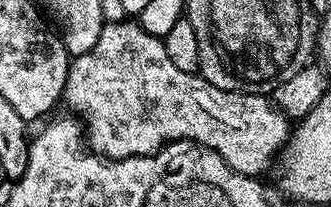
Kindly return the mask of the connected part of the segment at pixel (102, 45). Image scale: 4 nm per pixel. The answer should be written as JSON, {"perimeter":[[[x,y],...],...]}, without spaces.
{"perimeter":[[[128,19],[126,21],[108,21],[104,24],[101,35],[97,39],[97,43],[93,45],[93,51],[85,51],[85,55],[74,58],[67,67],[67,82],[63,88],[62,100],[67,101],[67,105],[72,114],[85,126],[85,141],[89,146],[90,152],[98,153],[104,159],[112,161],[120,161],[126,157],[147,157],[151,153],[162,149],[164,145],[171,144],[172,141],[196,141],[198,145],[209,147],[217,155],[221,155],[221,159],[225,159],[225,163],[233,171],[244,173],[246,177],[258,178],[259,173],[263,173],[271,165],[271,160],[276,160],[277,154],[286,145],[289,136],[289,118],[282,111],[275,108],[274,104],[266,96],[258,93],[230,93],[224,89],[213,87],[213,83],[209,83],[204,77],[194,73],[186,73],[179,70],[165,51],[163,39],[149,35],[141,26],[138,20]]]}

